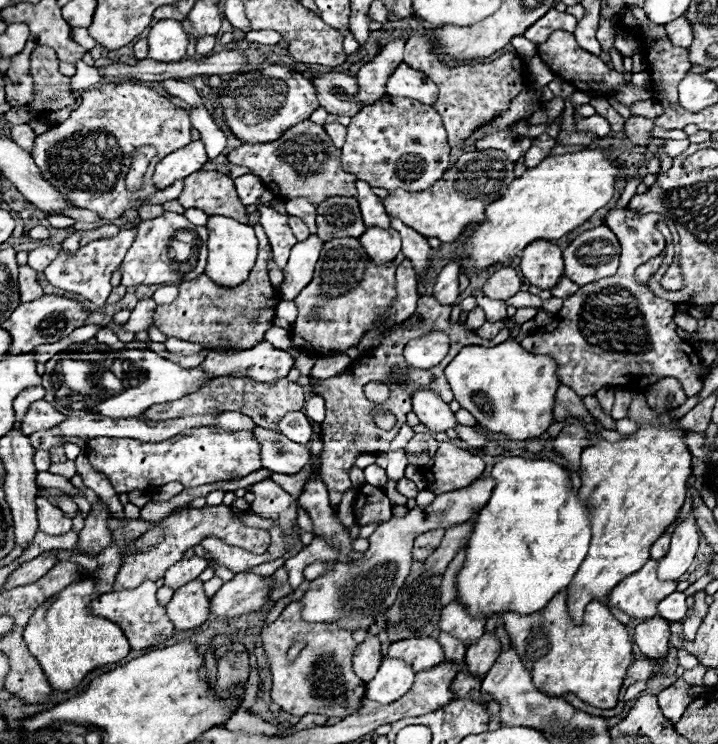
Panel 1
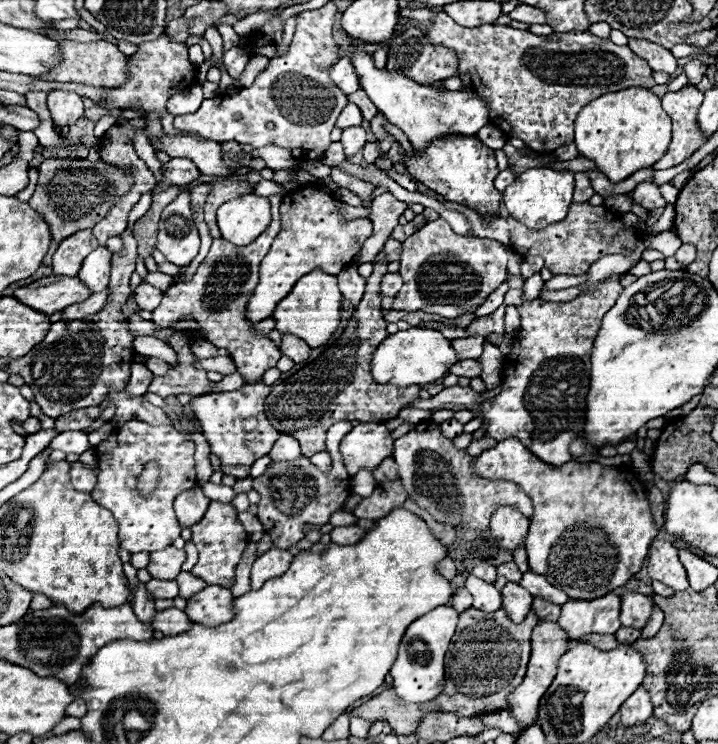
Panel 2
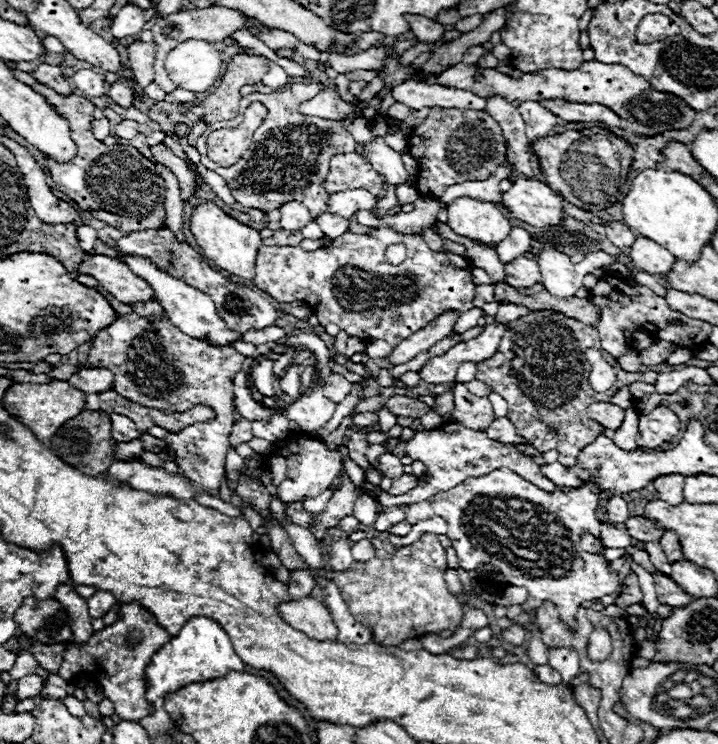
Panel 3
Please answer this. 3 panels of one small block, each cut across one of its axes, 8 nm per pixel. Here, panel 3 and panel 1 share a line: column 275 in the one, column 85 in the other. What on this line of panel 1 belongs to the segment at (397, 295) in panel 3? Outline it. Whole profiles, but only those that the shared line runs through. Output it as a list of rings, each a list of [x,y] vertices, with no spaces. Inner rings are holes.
[[[138,226],[128,228],[128,230],[120,230],[114,238],[100,238],[94,240],[82,248],[78,248],[74,254],[66,254],[62,250],[62,244],[54,244],[54,248],[58,250],[58,256],[54,258],[54,262],[44,270],[46,278],[52,286],[80,294],[82,298],[94,302],[96,306],[102,306],[112,290],[110,286],[110,276],[112,272],[122,264],[124,254],[128,252],[128,248],[132,246],[132,242],[136,240],[138,234]]]

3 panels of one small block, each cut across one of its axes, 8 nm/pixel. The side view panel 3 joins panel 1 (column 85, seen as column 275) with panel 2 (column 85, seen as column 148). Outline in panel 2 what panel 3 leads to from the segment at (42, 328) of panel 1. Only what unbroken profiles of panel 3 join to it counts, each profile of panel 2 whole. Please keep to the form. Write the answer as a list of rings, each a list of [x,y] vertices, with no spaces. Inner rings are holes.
[[[80,230],[68,238],[64,238],[54,252],[52,274],[60,276],[76,276],[84,258],[98,246],[92,230]]]

